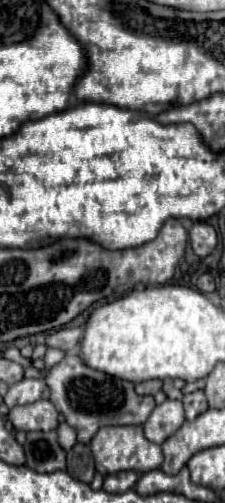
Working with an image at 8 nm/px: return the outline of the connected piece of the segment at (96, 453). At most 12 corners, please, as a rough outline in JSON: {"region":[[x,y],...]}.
{"region":[[105,426],[89,448],[103,476],[157,470],[161,446],[141,426]]}

